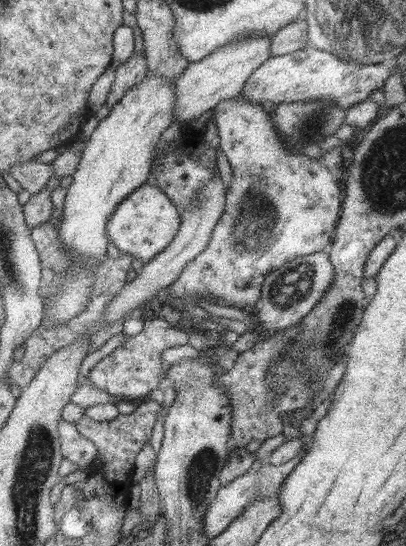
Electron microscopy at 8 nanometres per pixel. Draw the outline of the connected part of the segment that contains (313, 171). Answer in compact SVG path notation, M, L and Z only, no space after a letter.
M236 97L221 102L209 115L218 131L219 147L229 161L233 180L225 192L224 210L205 249L183 266L168 289L169 295L175 299L185 297L191 302L205 295L241 308L255 304L260 297L263 280L271 271L296 257L326 250L333 239L341 211L341 186L345 172L341 146L322 152L317 159L309 158L283 144L281 136L273 128L269 112L259 105Z

